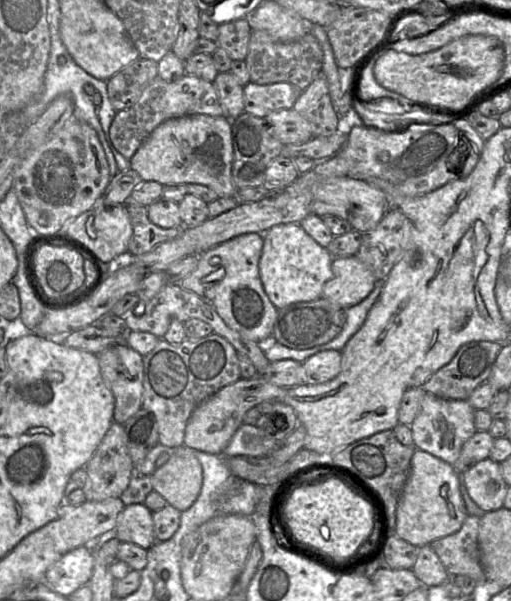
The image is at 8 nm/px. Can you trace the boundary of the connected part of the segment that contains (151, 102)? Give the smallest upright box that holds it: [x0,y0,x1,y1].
[109,73,224,161]

